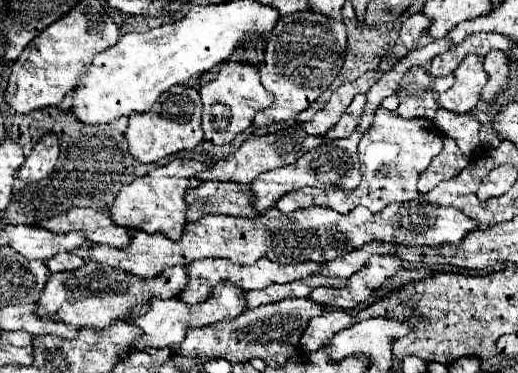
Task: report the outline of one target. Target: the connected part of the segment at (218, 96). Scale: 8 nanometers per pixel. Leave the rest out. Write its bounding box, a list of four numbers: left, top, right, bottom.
[198,60,274,144]

